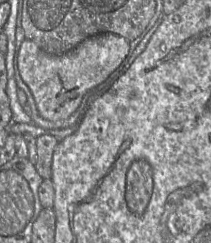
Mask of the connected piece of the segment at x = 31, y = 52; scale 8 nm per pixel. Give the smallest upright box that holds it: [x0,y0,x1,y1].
[17,34,130,121]

